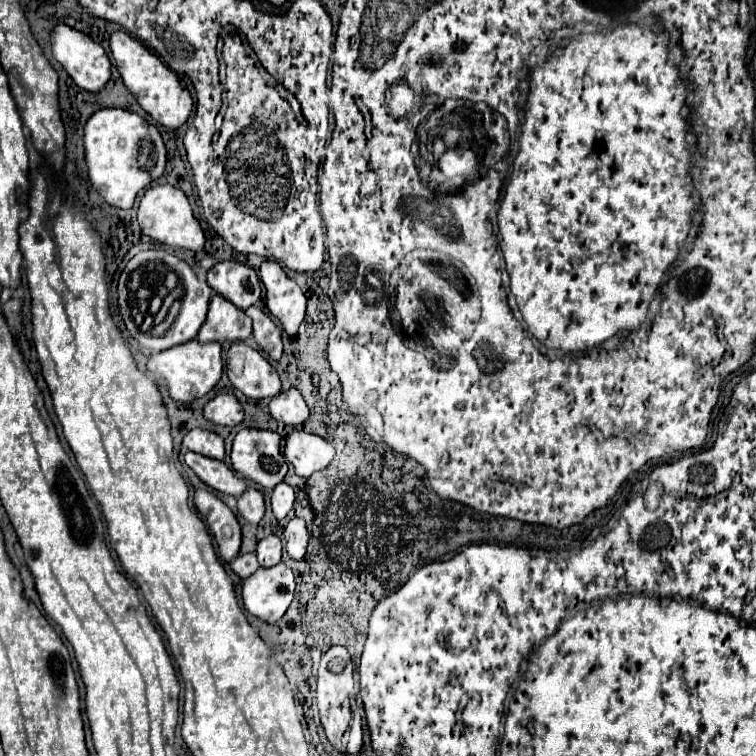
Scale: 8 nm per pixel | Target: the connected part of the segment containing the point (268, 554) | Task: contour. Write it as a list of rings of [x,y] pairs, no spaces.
[[[267,535],[257,545],[257,559],[261,567],[273,567],[281,561],[281,541],[275,535]]]

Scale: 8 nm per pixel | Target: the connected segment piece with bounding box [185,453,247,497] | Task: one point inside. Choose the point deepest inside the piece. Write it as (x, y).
(216, 474)

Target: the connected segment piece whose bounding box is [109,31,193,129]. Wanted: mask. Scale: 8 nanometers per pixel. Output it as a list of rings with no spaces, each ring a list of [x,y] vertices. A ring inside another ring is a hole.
[[[113,31],[109,37],[109,49],[111,55],[115,57],[115,65],[117,71],[123,77],[125,87],[131,91],[131,95],[135,97],[135,101],[163,127],[169,129],[179,129],[191,109],[193,109],[193,99],[189,95],[189,91],[183,87],[179,75],[175,71],[171,71],[167,65],[161,63],[161,59],[157,55],[153,55],[145,45],[141,45],[139,39],[131,37],[125,31]]]

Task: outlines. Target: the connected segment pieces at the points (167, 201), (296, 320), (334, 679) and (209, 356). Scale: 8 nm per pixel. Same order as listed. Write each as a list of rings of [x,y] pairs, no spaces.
[[[153,185],[145,191],[139,211],[137,211],[137,221],[139,227],[145,235],[151,239],[169,245],[169,247],[181,247],[181,249],[191,249],[191,251],[201,251],[205,245],[205,235],[199,225],[199,221],[193,217],[191,205],[187,195],[171,185]]]
[[[265,261],[259,277],[267,289],[267,309],[289,335],[295,335],[305,317],[305,295],[295,281],[291,281],[277,261]]]
[[[335,645],[327,653],[323,653],[319,671],[317,671],[317,701],[319,701],[319,713],[321,713],[321,723],[325,729],[327,739],[331,745],[347,755],[357,755],[363,745],[363,709],[355,705],[359,689],[355,687],[353,681],[353,661],[347,653],[345,647]]]
[[[197,339],[187,341],[179,347],[171,347],[163,353],[157,353],[149,359],[149,371],[159,375],[167,381],[169,395],[179,403],[191,403],[193,399],[199,399],[207,395],[221,379],[223,363],[221,363],[221,345],[219,343],[199,343]]]

